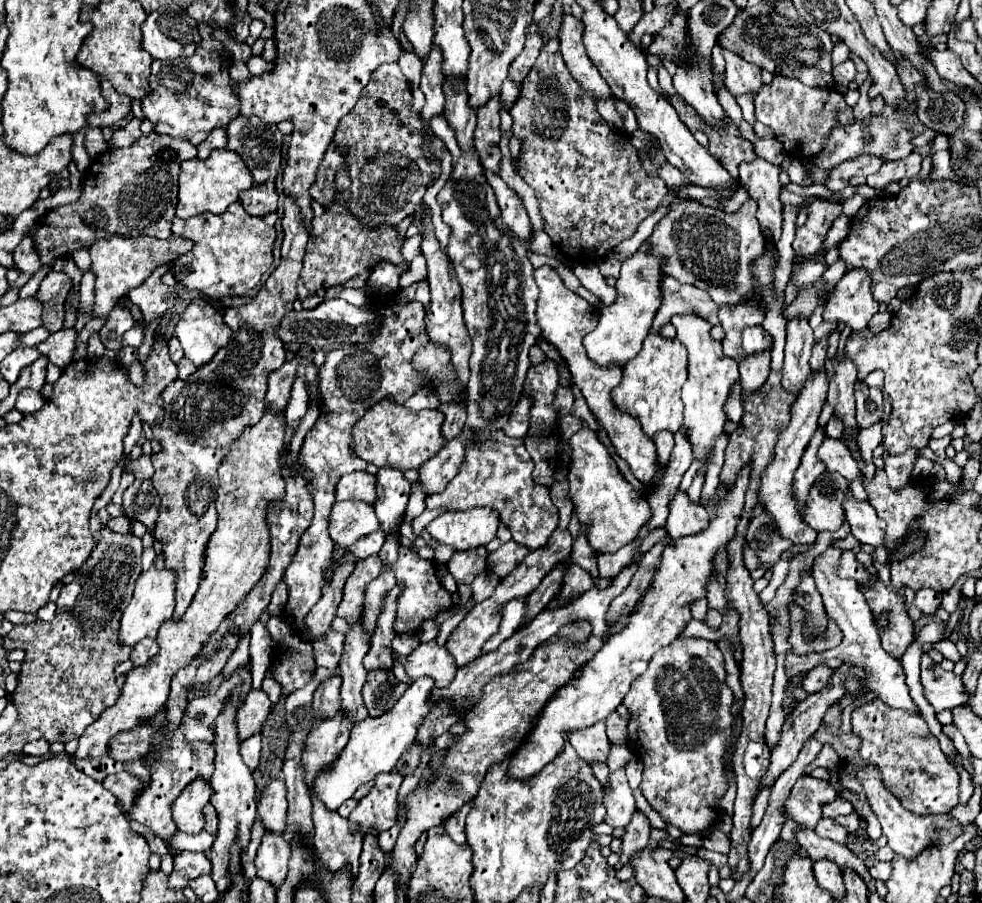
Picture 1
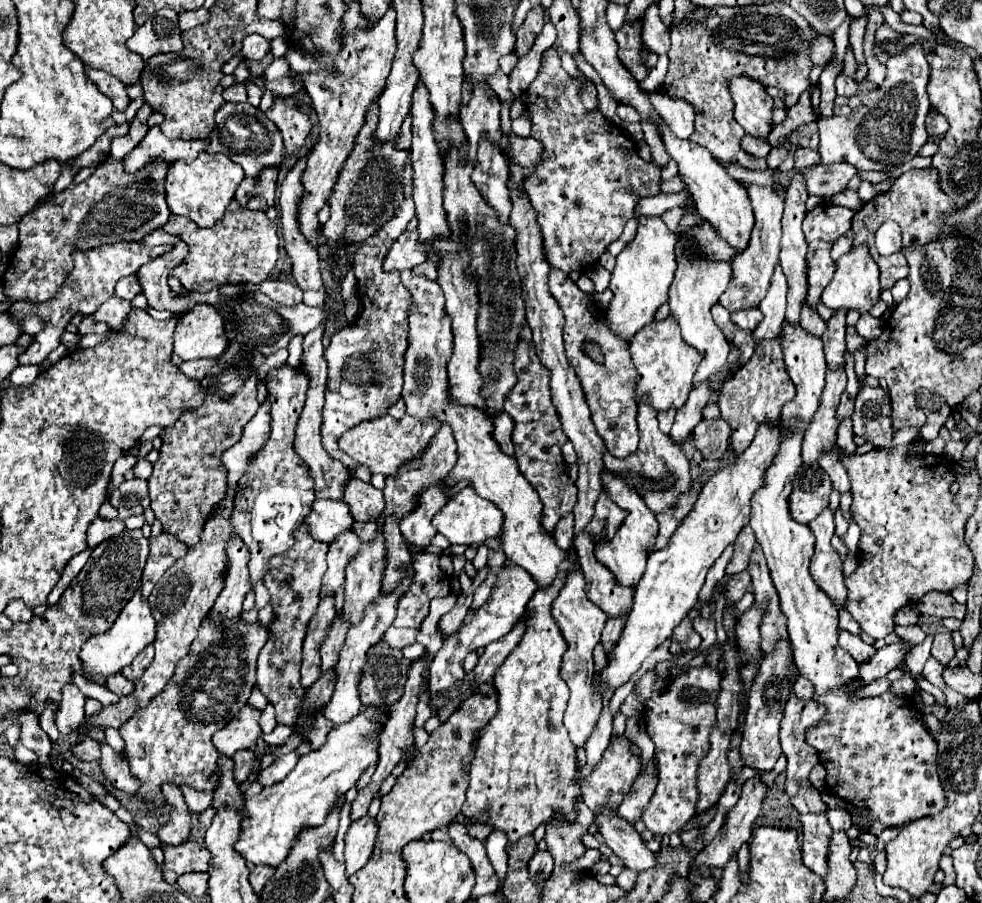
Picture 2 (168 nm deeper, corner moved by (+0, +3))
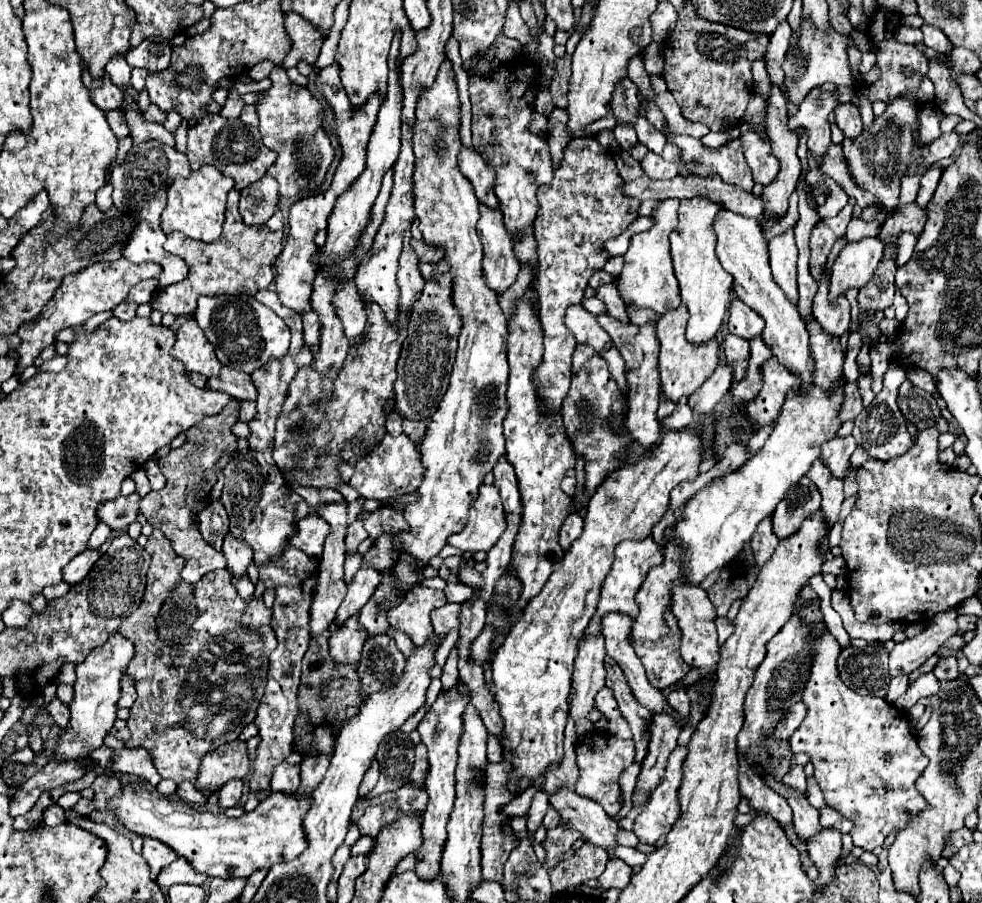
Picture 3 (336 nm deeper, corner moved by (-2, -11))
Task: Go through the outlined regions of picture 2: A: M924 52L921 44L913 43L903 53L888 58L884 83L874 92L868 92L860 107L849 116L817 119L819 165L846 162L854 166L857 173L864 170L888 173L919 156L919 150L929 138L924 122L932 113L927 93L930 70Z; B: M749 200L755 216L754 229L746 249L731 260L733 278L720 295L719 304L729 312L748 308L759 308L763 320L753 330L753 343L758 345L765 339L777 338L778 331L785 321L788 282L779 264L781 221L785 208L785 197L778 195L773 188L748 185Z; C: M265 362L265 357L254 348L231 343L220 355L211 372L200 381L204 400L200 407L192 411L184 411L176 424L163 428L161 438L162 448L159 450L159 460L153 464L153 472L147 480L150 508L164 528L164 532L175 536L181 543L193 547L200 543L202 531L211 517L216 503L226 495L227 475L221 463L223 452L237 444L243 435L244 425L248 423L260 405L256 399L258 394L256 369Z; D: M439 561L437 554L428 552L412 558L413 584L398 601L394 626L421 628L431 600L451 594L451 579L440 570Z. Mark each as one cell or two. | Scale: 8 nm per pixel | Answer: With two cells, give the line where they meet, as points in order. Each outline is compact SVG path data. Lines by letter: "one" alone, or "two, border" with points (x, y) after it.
A: one
B: two, border (778, 263), (773, 267), (767, 289), (757, 307)
C: one
D: one

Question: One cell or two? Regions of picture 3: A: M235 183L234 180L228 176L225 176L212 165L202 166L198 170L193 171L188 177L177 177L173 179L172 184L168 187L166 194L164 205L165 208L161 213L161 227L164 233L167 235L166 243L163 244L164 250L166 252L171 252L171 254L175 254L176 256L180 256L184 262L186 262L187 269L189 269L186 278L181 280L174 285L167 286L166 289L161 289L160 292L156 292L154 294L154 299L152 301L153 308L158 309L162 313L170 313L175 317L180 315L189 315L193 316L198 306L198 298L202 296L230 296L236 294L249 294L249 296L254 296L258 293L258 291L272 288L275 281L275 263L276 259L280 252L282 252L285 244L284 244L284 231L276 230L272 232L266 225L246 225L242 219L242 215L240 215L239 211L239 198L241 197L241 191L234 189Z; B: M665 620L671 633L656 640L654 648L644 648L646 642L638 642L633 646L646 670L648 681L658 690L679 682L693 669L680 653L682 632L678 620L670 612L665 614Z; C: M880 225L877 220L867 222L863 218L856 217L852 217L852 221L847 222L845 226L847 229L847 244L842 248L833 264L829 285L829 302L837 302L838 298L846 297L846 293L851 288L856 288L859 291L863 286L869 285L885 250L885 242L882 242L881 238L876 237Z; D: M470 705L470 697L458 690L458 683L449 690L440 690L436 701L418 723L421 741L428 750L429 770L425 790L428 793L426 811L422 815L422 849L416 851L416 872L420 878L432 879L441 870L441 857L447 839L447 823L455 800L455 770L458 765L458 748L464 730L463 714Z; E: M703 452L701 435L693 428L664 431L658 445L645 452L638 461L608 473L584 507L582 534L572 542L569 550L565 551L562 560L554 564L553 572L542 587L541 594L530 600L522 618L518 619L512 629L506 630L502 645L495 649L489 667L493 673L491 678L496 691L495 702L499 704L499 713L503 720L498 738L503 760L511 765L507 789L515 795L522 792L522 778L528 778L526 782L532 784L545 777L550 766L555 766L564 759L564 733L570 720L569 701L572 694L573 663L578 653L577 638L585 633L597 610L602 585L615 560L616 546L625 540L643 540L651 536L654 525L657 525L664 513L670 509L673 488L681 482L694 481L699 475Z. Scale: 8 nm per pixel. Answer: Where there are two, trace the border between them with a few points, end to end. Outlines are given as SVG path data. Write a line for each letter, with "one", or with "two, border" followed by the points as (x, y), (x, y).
A: two, border (233, 189), (226, 196), (222, 231), (215, 241), (194, 240), (177, 230), (166, 234)
B: one
C: two, border (875, 236), (864, 236), (851, 243), (847, 243)
D: one
E: one

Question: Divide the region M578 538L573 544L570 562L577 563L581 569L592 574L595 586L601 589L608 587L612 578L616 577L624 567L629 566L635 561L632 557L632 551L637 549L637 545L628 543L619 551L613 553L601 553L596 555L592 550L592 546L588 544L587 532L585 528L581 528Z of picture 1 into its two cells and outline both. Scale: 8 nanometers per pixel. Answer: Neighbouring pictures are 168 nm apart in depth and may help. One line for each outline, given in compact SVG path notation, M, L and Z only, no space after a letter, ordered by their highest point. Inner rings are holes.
M581 528L577 537L573 544L570 562L577 563L577 566L580 566L581 569L588 571L588 574L592 574L595 586L605 589L611 583L611 580L599 577L596 561L597 555L592 550L592 546L588 544L586 529Z
M630 542L619 551L598 555L596 561L599 577L610 580L616 577L624 567L629 566L631 562L635 561L635 557L632 557L634 549L637 549L637 545Z

